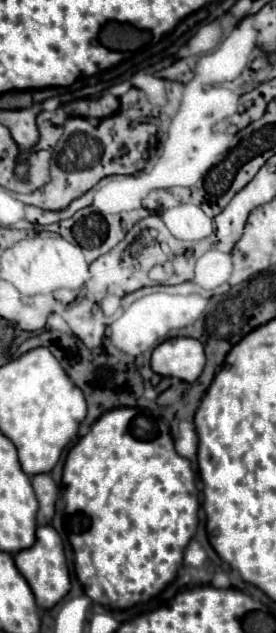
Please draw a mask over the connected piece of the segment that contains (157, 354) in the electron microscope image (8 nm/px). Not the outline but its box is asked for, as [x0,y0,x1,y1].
[152,337,204,383]

